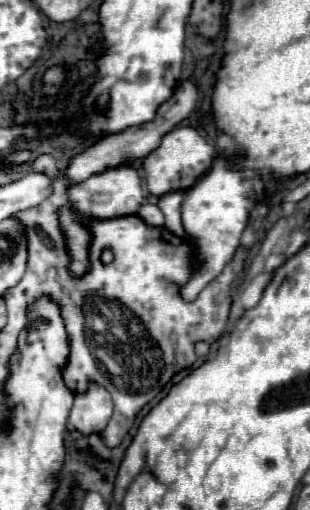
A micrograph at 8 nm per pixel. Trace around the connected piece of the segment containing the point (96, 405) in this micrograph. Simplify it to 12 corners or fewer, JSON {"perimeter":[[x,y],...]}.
{"perimeter":[[91,380],[75,394],[69,422],[99,434],[113,414],[111,394]]}

